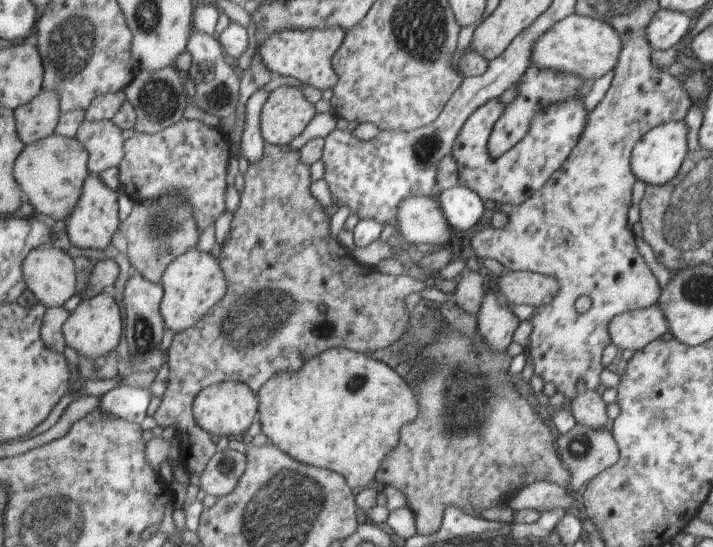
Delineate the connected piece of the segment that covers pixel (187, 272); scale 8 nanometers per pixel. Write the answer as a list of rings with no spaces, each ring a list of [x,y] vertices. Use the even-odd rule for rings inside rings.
[[[199,250],[183,254],[166,270],[160,284],[163,286],[163,315],[174,333],[186,332],[200,320],[215,304],[227,296],[228,280],[221,258],[216,254]]]

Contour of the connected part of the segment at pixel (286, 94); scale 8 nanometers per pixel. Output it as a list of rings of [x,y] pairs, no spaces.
[[[280,86],[270,91],[260,113],[261,134],[268,144],[290,145],[314,116],[314,106],[298,88]]]

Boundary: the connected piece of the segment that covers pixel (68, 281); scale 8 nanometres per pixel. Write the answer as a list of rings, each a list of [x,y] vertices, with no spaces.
[[[51,244],[32,251],[24,270],[29,288],[48,307],[65,306],[79,290],[76,259]]]

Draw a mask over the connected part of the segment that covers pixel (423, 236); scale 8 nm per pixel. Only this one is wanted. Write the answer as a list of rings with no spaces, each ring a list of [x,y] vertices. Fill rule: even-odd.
[[[435,195],[408,197],[400,205],[398,222],[407,243],[440,247],[452,238],[452,226]]]

